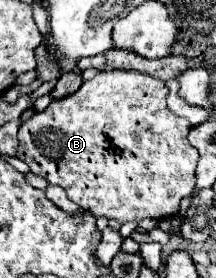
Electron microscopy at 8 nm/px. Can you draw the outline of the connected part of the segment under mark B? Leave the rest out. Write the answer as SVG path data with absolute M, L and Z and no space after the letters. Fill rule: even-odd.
M134 70L100 72L96 78L84 82L74 94L70 94L70 96L66 96L62 100L52 100L44 112L38 112L30 120L26 120L20 126L20 132L18 132L20 146L18 146L16 156L28 164L28 168L30 168L32 174L38 174L38 176L46 178L50 184L62 186L68 192L68 198L72 202L76 202L84 210L90 210L96 218L98 216L116 218L122 224L132 222L132 220L142 220L142 218L154 218L154 220L170 218L170 216L174 216L178 212L180 200L186 198L186 196L192 196L192 192L194 192L194 186L196 186L196 162L198 162L198 156L200 154L198 154L198 150L194 146L188 144L188 132L192 128L190 122L186 118L180 118L180 116L176 116L176 114L172 114L168 110L168 106L166 106L166 94L168 94L168 90L166 90L164 82L158 80L158 78L154 78L154 76L140 74L140 72L134 72Z

